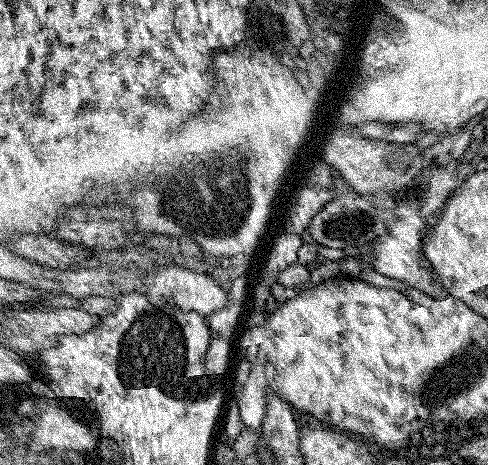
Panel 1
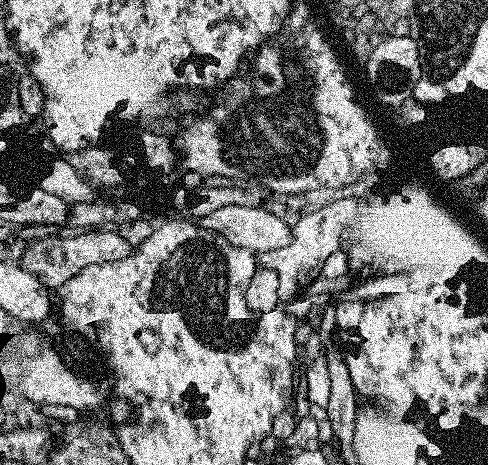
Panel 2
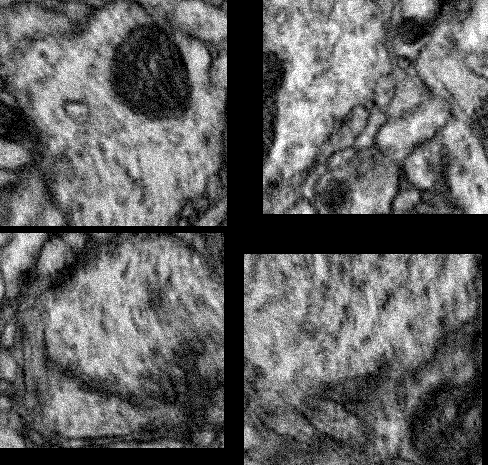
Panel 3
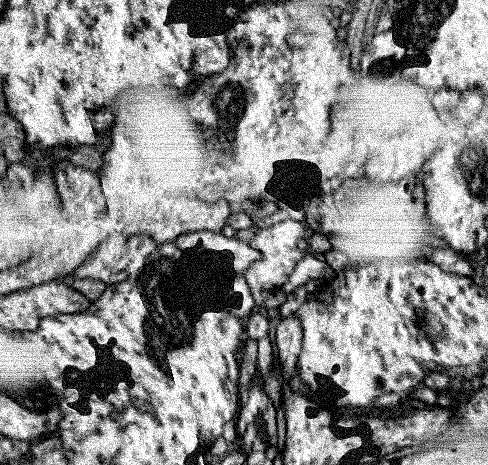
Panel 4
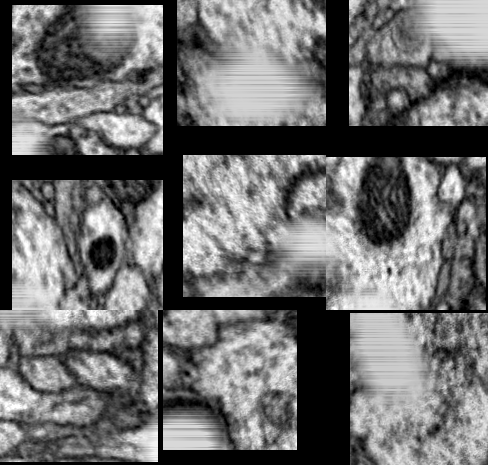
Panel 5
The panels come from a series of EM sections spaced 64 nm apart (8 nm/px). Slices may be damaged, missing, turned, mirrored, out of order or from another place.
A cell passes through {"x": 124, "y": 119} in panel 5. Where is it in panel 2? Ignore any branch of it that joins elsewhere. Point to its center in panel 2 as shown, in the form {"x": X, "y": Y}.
{"x": 247, "y": 226}

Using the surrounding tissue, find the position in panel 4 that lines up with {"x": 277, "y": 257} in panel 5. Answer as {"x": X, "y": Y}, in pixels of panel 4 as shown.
{"x": 199, "y": 77}

